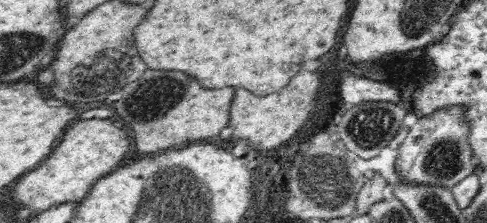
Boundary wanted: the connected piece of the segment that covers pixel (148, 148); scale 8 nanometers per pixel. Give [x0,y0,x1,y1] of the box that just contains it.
[112,69,237,156]

